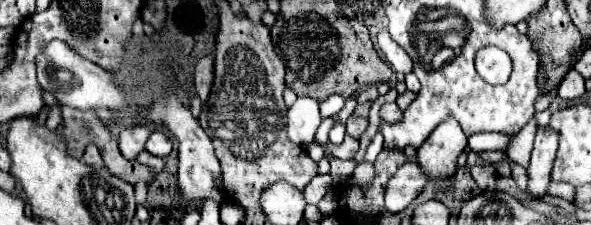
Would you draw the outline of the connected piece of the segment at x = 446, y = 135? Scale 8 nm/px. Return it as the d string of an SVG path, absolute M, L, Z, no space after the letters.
M454 119L440 123L430 137L418 147L418 165L422 173L436 181L440 189L448 189L456 175L456 159L466 149L468 137Z

